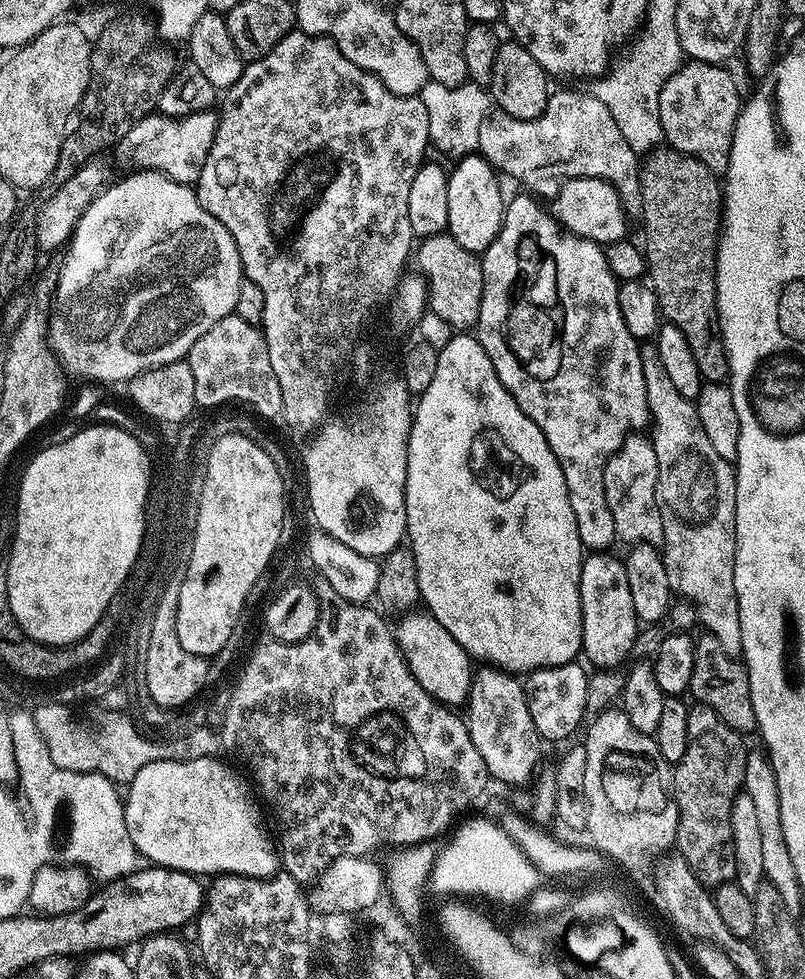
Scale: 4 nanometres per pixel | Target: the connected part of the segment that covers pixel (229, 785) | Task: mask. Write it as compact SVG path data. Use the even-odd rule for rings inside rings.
M220 758L150 762L135 772L127 788L126 830L137 853L148 859L145 861L193 874L229 872L232 878L277 875L278 852L273 837L271 840L260 825L257 797Z

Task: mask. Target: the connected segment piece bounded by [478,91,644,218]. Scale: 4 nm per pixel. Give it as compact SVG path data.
M584 92L549 95L548 109L533 120L519 120L505 112L493 111L480 131L479 155L503 175L505 172L516 180L524 180L531 172L540 171L553 172L559 178L585 176L605 180L614 186L629 217L639 217L644 203L640 193L638 154L630 142L622 138L614 114L606 110L598 97Z

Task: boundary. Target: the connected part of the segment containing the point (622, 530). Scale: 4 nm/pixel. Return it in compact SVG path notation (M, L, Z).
M629 434L604 467L605 501L610 506L610 514L614 514L616 535L621 541L628 540L629 545L663 545L662 518L656 505L657 482L658 454L654 454L651 439L644 434Z

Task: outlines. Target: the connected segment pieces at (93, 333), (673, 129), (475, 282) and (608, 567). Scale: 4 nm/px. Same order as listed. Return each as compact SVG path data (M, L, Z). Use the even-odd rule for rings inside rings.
M136 170L133 176L120 180L116 185L105 187L100 195L90 202L90 206L82 214L72 239L67 245L68 257L64 260L62 270L58 272L54 295L54 311L50 316L50 324L60 324L64 332L72 332L72 340L80 340L80 364L72 364L67 370L76 376L89 376L92 380L107 382L112 379L130 379L139 376L149 368L161 368L164 364L173 364L175 360L184 360L188 351L222 318L233 315L240 297L240 286L245 279L244 268L240 265L240 255L236 249L234 238L200 205L200 197L187 184L179 184L159 171Z
M692 60L680 65L679 70L662 86L660 95L660 121L664 131L664 140L677 152L692 156L702 166L720 178L725 175L730 166L730 150L736 129L736 120L740 117L742 96L736 89L736 80L728 73L727 67L718 64L707 64L701 60Z
M441 234L426 236L419 241L414 252L414 264L418 267L419 275L423 276L428 286L428 303L430 312L442 318L454 330L472 330L477 327L482 306L482 290L484 289L484 265L481 257L475 252L458 246L453 236Z
M607 551L585 555L584 565L580 567L580 605L582 606L582 645L583 655L588 655L587 663L597 669L619 669L623 660L631 657L632 647L638 633L638 621L634 614L634 602L630 598L630 582L626 582L623 559L618 555L608 556Z

